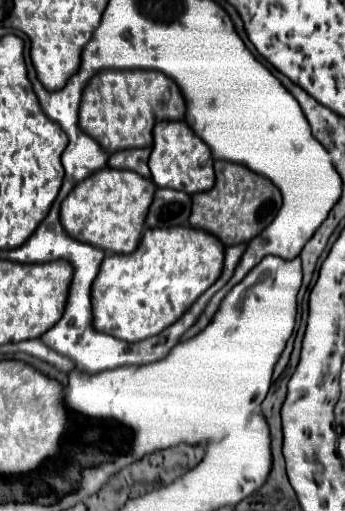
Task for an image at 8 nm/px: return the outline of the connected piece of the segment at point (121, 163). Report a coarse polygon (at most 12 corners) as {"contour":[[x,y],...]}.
{"contour":[[150,148],[110,154],[108,166],[150,178]]}

